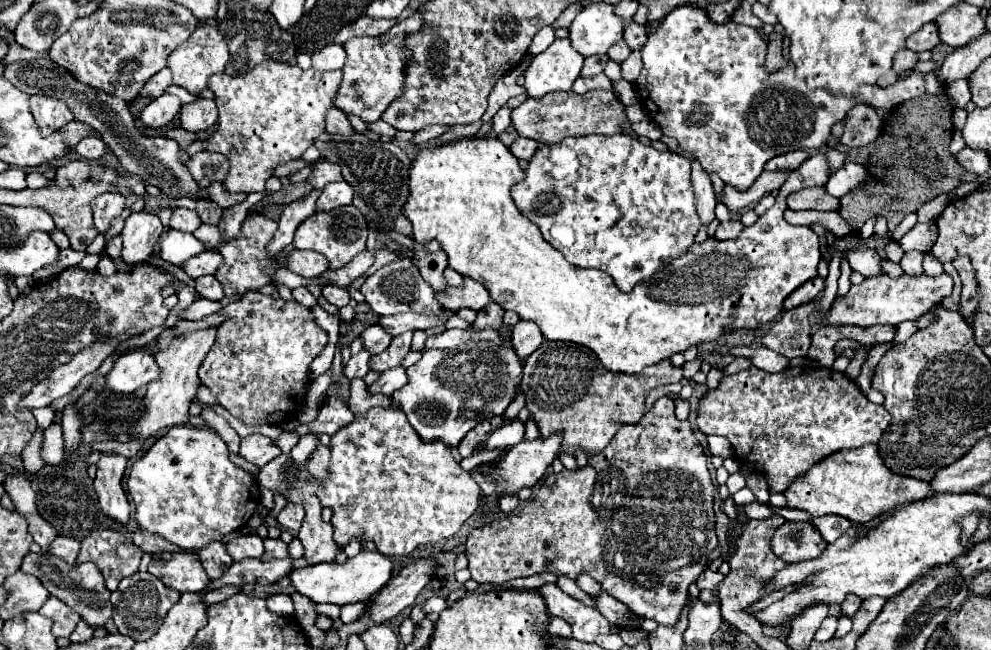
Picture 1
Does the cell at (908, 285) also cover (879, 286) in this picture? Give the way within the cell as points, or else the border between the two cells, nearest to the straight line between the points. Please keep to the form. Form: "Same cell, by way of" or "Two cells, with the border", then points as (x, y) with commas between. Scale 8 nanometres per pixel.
Same cell, by way of (882, 284)

